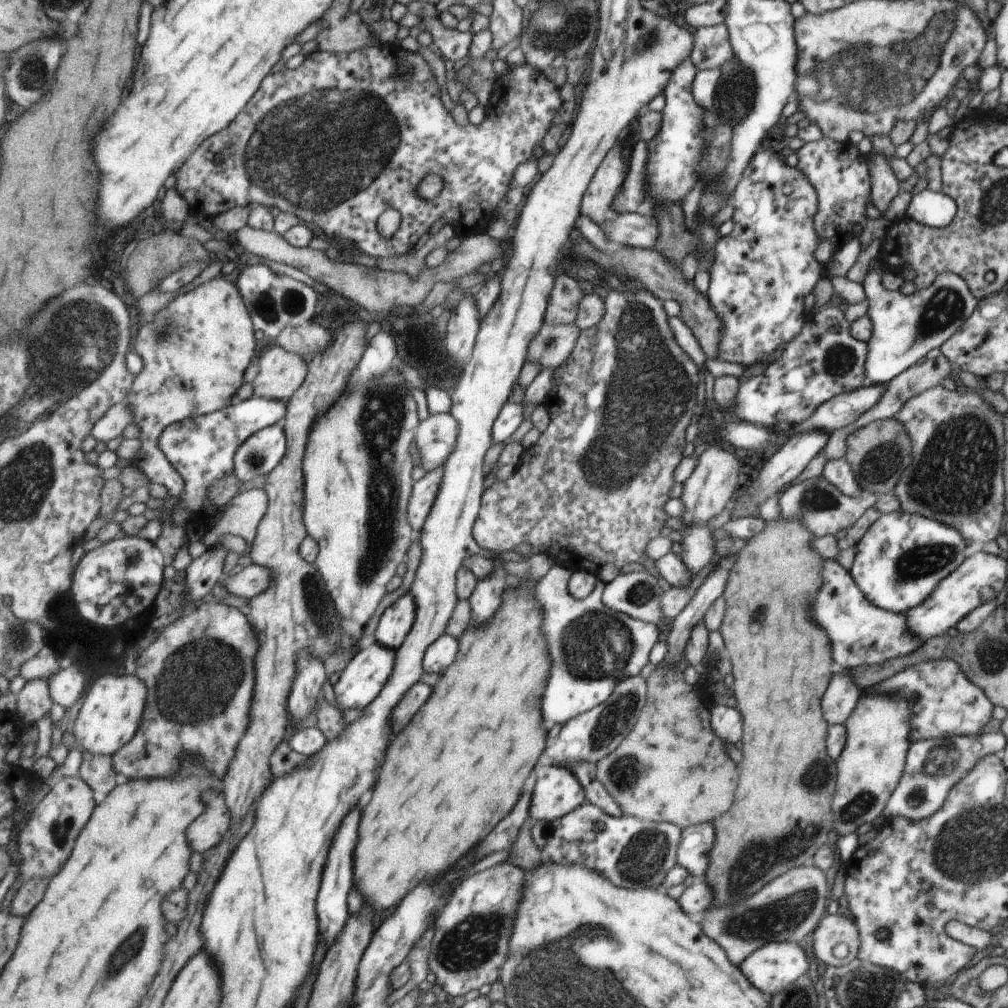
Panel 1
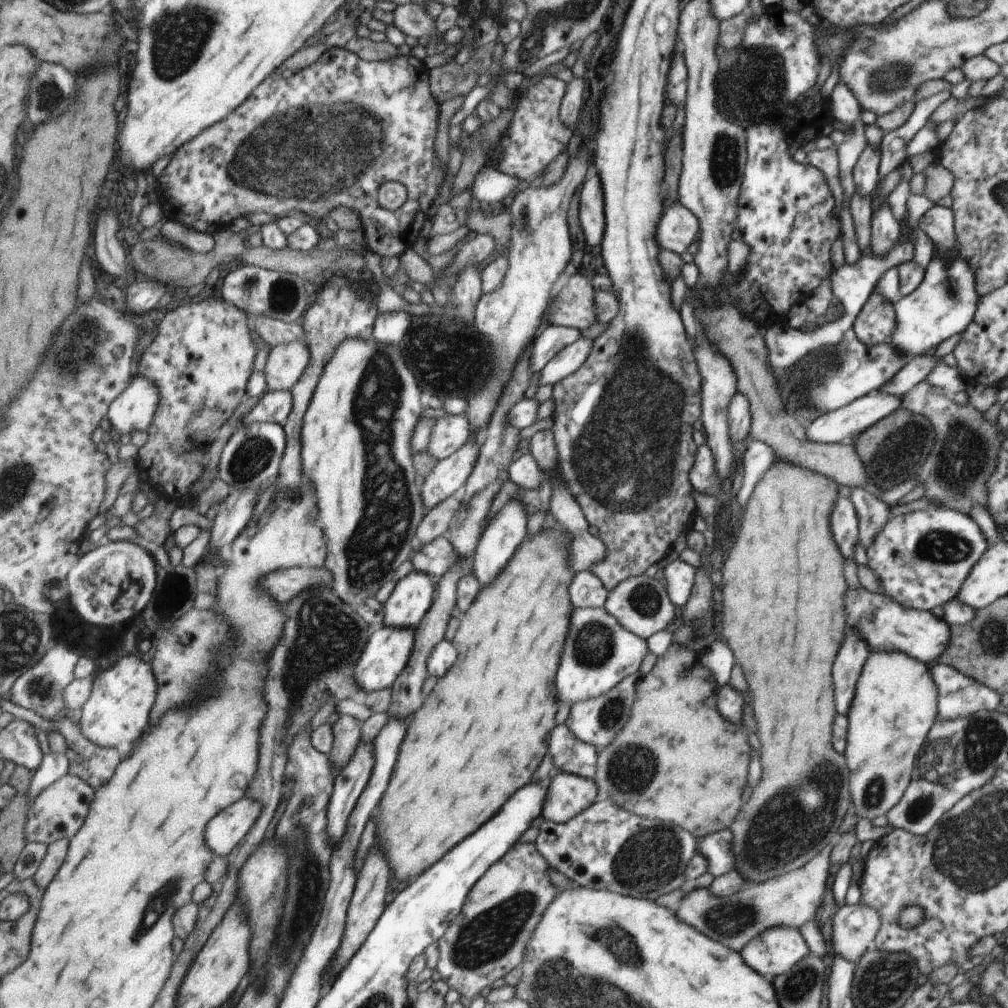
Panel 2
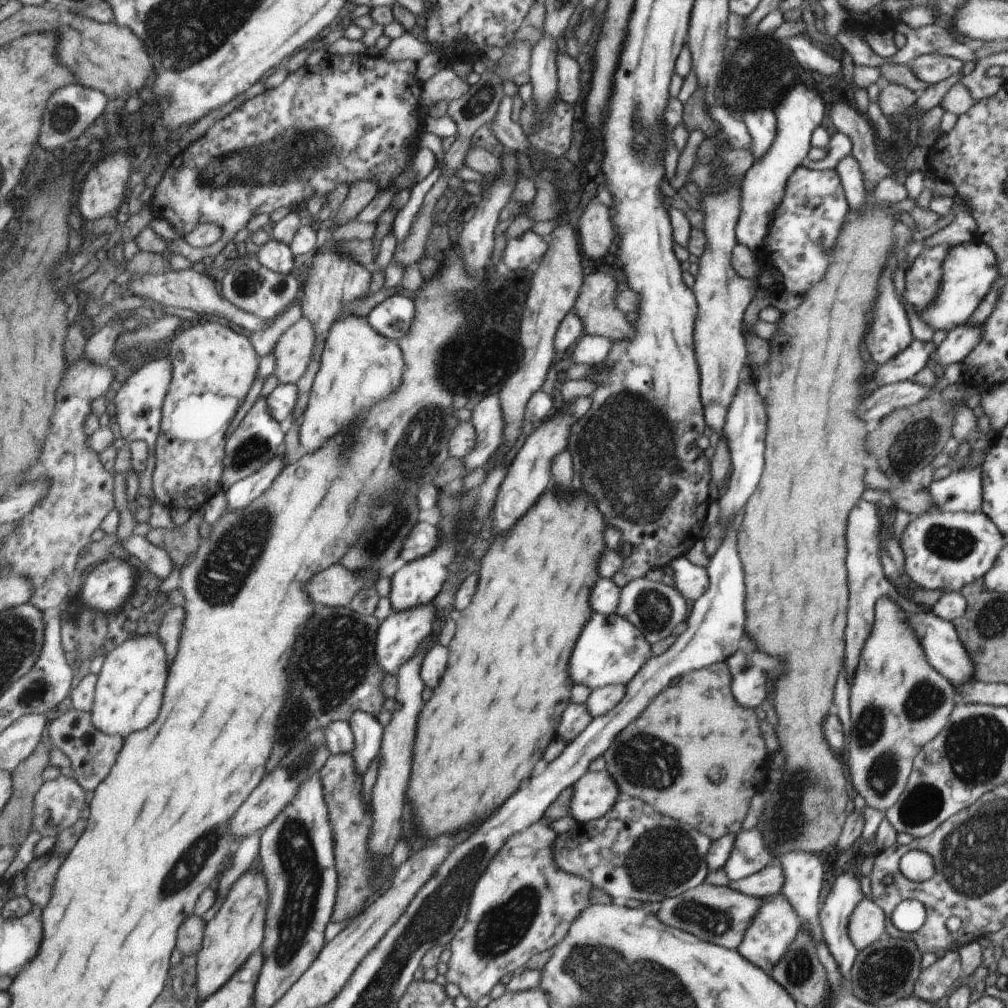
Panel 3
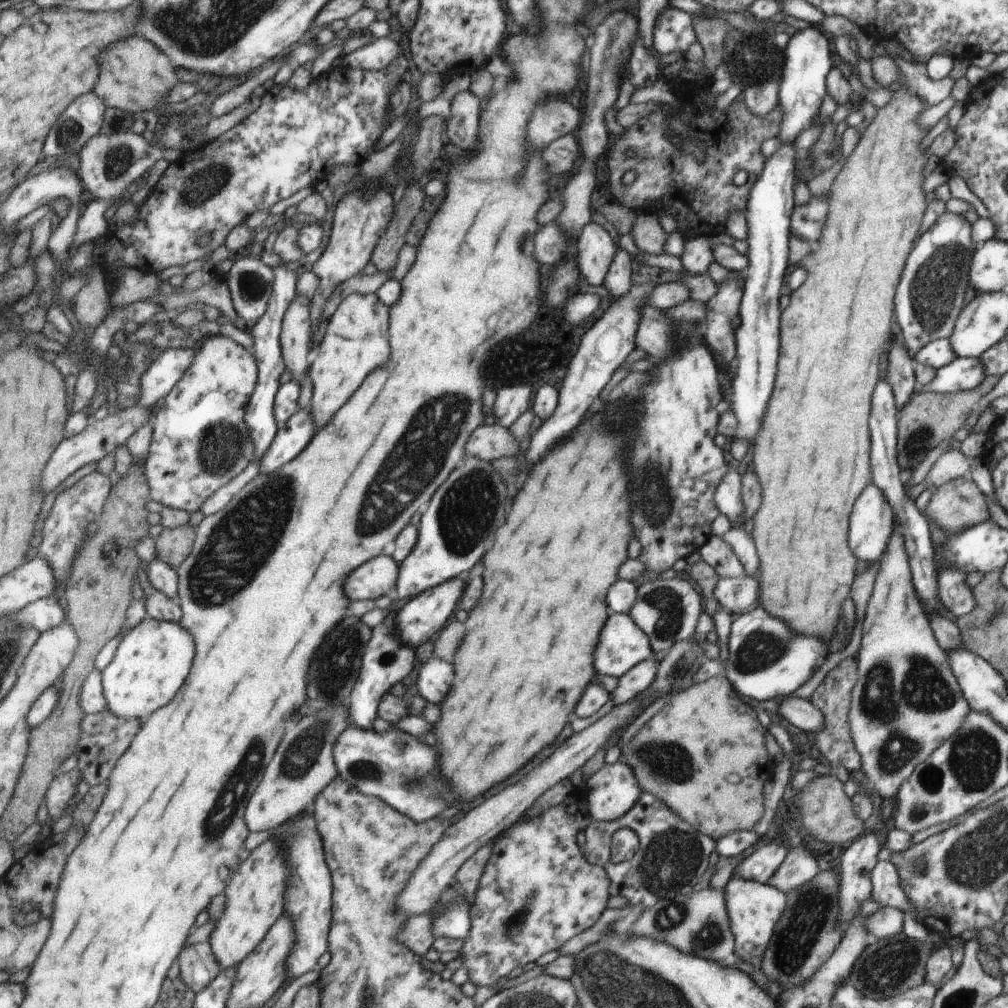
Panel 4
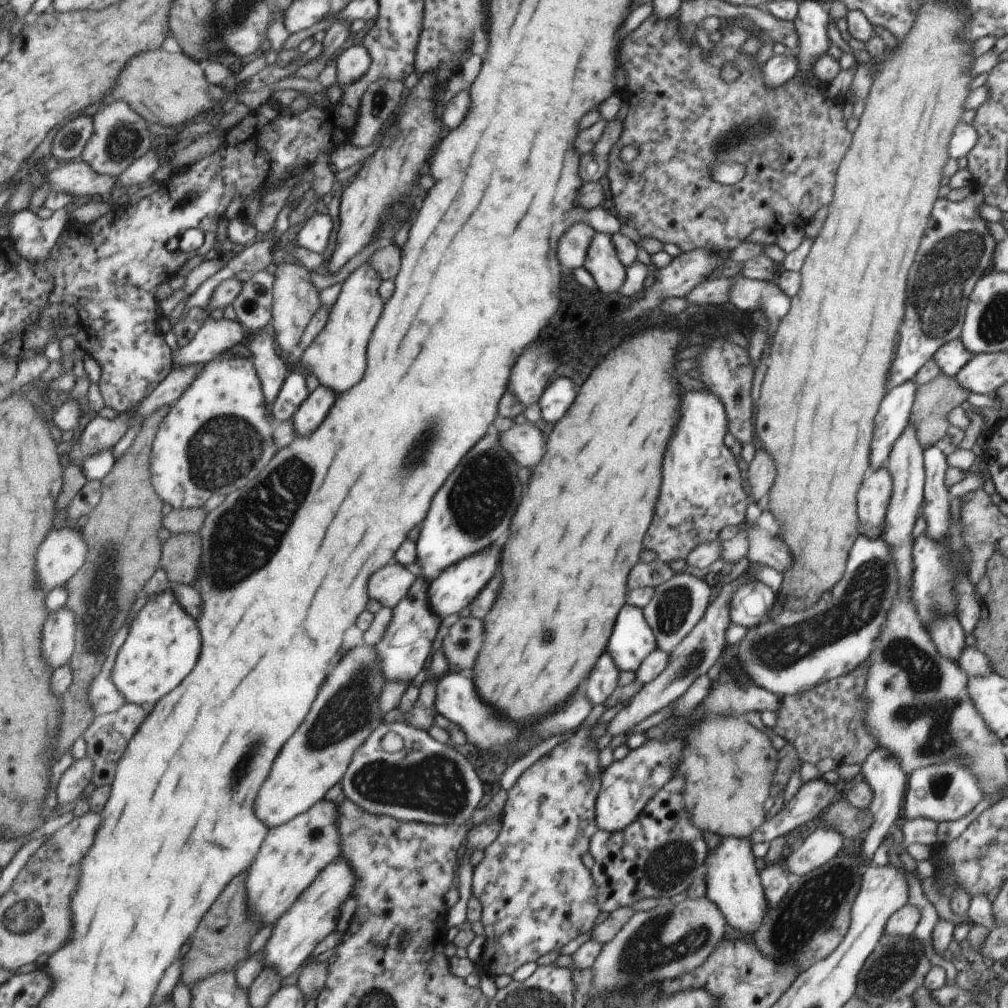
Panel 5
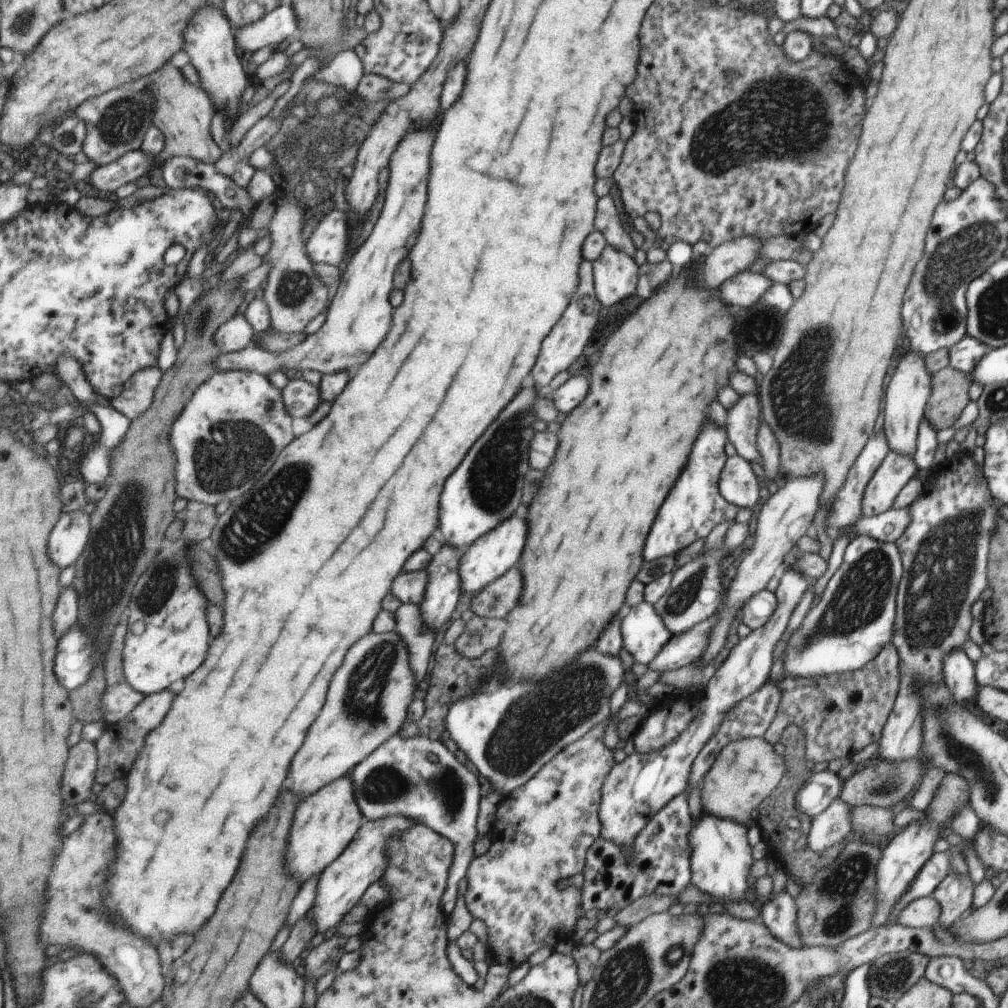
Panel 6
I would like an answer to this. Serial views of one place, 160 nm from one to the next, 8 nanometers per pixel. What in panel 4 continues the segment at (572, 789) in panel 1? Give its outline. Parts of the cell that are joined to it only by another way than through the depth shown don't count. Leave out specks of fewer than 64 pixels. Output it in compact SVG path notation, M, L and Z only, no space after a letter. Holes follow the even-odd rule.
M620 759L615 763L605 763L586 780L583 789L593 822L619 819L635 805L641 794L633 769Z

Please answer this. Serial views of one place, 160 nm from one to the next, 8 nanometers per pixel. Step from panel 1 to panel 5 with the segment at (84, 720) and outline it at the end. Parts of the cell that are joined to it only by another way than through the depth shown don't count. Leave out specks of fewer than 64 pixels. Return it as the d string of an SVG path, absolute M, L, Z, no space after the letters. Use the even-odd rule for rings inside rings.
M173 588L150 598L130 624L130 632L113 666L113 682L128 703L151 709L165 694L177 688L195 668L201 654L201 632L193 616L179 604Z

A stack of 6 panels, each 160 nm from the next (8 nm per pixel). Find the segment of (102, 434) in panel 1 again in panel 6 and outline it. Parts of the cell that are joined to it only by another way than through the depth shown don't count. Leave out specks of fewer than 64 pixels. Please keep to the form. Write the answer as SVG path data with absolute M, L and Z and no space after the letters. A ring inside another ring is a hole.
M244 313L228 320L216 334L216 344L224 353L234 353L247 348L255 336L253 325Z

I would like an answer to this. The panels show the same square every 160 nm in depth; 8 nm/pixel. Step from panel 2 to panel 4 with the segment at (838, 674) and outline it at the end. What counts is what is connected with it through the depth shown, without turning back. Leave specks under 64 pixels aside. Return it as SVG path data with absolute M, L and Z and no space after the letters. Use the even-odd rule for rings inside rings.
M869 484L857 500L857 508L853 510L853 532L848 532L849 540L853 540L853 553L857 561L873 563L887 547L888 537L892 533L892 508L882 493Z

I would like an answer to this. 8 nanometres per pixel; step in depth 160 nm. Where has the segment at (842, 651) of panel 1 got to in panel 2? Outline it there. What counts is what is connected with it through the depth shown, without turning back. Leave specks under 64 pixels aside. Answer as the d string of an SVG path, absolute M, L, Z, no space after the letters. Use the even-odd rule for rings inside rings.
M859 586L855 592L849 590L849 626L855 634L865 640L870 652L903 652L925 665L937 660L948 644L949 629L935 611L921 611L905 608L891 598L867 592Z

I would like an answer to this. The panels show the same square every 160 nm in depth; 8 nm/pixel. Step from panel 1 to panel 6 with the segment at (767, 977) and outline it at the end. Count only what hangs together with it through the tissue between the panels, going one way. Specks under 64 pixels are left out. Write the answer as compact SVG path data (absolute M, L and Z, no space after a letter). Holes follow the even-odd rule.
M696 807L701 814L688 828L688 843L692 848L692 884L701 892L715 897L718 902L738 901L743 899L747 888L747 874L751 866L751 852L741 823L725 817L716 817L703 813L703 808Z

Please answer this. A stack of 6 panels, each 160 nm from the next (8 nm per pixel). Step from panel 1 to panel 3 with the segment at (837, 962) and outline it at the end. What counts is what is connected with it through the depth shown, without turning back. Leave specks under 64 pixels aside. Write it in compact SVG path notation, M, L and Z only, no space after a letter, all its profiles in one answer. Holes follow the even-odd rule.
M868 894L853 908L847 930L848 938L857 950L875 942L884 933L884 913L872 902Z

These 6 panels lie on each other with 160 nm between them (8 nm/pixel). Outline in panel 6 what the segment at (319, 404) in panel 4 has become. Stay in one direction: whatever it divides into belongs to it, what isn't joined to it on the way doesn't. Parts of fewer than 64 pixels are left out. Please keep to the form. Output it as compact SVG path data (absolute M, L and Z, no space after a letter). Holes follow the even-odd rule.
M413 128L409 130L409 136L401 140L401 148L393 154L393 164L389 164L389 178L387 178L387 190L383 194L383 205L373 229L367 239L357 248L356 255L352 262L344 270L339 288L329 306L327 318L323 326L314 334L309 335L303 343L299 343L293 348L285 349L281 352L271 352L265 350L257 343L251 343L245 350L234 353L224 353L216 360L216 368L219 371L242 370L253 371L269 376L271 373L283 371L287 368L291 370L317 370L324 375L343 372L343 370L357 370L379 346L379 342L385 338L391 326L391 304L389 304L389 292L391 292L391 280L393 280L393 270L397 264L407 256L409 248L415 244L415 236L419 234L419 222L425 212L425 190L427 190L427 170L429 170L429 150L433 146L435 130L431 128Z

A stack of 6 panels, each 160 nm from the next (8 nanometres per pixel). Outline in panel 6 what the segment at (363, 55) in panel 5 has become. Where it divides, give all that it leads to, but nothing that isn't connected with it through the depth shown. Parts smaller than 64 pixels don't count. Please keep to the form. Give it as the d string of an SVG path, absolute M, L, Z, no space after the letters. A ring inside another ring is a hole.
M343 51L327 67L318 69L310 78L314 81L340 85L346 92L355 93L362 74L362 62L358 59L356 51Z

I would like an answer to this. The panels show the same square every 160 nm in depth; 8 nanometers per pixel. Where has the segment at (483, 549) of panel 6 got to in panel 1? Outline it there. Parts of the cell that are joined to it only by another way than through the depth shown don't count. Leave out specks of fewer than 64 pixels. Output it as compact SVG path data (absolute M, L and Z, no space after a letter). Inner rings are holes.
M375 641L371 646L359 650L350 660L339 680L334 684L334 698L337 708L344 713L349 708L366 708L378 695L381 688L384 688L385 682L392 675L393 664L395 663L395 651L389 648L379 646Z

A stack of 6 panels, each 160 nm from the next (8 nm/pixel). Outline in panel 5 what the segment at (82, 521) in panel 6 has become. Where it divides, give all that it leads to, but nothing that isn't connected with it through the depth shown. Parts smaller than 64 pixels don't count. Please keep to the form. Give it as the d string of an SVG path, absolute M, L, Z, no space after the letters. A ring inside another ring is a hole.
M65 523L60 530L54 529L41 546L37 556L37 578L41 576L43 588L53 592L75 577L84 566L86 557L87 542L81 530Z

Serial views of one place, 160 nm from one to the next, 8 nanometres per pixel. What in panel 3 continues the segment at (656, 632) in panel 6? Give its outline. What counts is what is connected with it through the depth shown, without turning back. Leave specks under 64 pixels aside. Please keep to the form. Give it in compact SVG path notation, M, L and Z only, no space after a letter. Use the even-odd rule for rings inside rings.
M597 614L589 620L589 628L581 632L581 644L573 652L573 682L591 691L606 685L625 686L649 660L649 644L639 630L617 614Z

